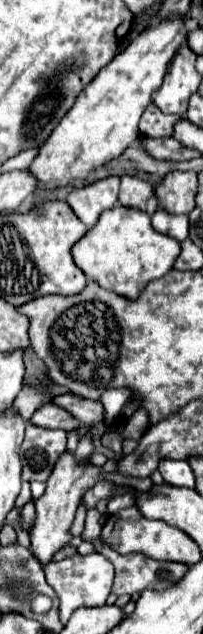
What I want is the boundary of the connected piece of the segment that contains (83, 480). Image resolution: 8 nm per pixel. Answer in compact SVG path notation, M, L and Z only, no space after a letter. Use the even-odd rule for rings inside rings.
M65 451L59 461L55 463L55 469L51 473L51 477L47 479L47 489L45 493L35 501L35 509L37 509L37 519L35 519L35 525L29 533L31 537L31 551L33 555L43 563L47 565L51 561L51 557L65 545L71 541L69 537L69 527L73 523L73 517L75 517L75 511L79 507L79 501L81 497L93 487L97 485L97 481L101 481L101 477L115 481L117 485L129 485L137 491L147 492L152 486L153 482L150 478L147 479L137 479L134 477L127 477L126 475L121 475L120 473L109 474L103 471L103 467L97 467L87 459L83 461L77 461L75 453L71 451Z

